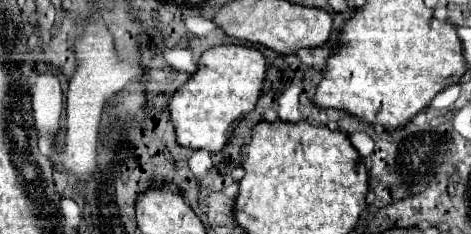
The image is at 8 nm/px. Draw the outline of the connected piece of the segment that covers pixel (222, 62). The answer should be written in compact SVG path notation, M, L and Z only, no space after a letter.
M215 46L203 52L199 70L183 84L169 102L177 142L193 150L219 152L231 140L239 122L257 106L267 76L267 58L251 46Z

